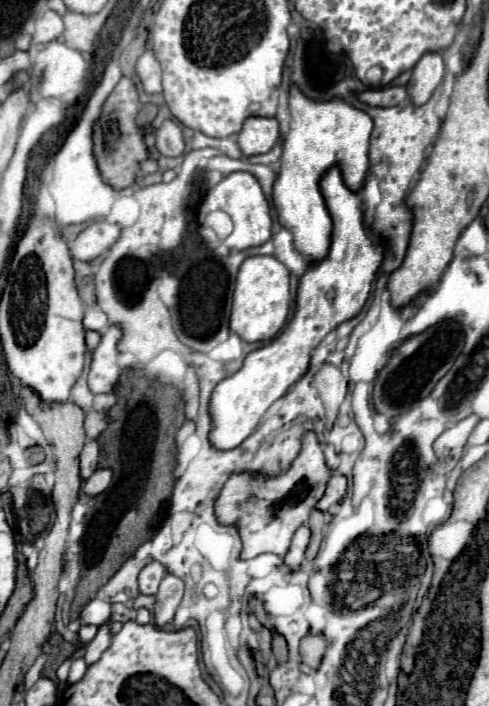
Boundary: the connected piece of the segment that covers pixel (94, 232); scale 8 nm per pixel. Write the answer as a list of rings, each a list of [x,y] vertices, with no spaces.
[[[96,221],[88,225],[72,243],[70,253],[78,261],[94,261],[104,255],[120,237],[120,225],[108,221]]]

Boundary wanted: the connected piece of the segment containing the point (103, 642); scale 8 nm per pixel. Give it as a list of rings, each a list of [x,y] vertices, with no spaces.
[[[106,623],[106,625],[102,625],[102,627],[98,629],[96,637],[88,643],[86,653],[84,653],[86,663],[88,663],[88,665],[96,663],[96,661],[100,659],[100,655],[104,653],[104,649],[110,645],[110,641],[112,641],[112,635],[110,635],[110,623]]]

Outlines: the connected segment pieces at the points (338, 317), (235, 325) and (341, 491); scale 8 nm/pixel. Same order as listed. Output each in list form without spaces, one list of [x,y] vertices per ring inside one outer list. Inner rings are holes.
[[[330,169],[324,175],[320,187],[334,221],[330,251],[324,261],[308,265],[304,277],[300,279],[295,299],[296,309],[286,329],[268,345],[248,353],[242,367],[214,387],[208,405],[212,417],[208,439],[214,449],[228,451],[238,447],[256,429],[268,407],[308,371],[312,349],[334,327],[356,317],[370,295],[372,281],[384,257],[382,241],[368,237],[362,223],[360,195],[352,193],[344,185],[338,169]]]
[[[256,255],[244,259],[238,271],[234,303],[230,315],[230,331],[248,343],[272,339],[286,323],[290,311],[290,277],[288,269],[272,255]]]
[[[334,475],[334,477],[328,481],[326,493],[324,493],[324,497],[318,501],[316,509],[328,511],[328,507],[334,505],[334,503],[338,503],[344,495],[346,495],[346,477],[344,477],[344,475]]]

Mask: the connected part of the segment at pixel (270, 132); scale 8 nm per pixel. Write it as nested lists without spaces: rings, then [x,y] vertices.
[[[248,117],[238,133],[238,147],[244,155],[268,153],[278,141],[278,121],[268,117]]]

